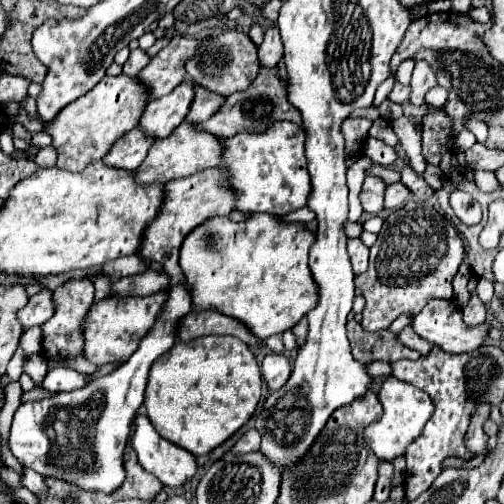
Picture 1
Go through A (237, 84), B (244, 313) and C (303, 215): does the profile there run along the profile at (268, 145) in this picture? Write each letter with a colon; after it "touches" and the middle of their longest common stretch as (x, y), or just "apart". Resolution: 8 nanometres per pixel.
A: apart
B: touches (263, 212)
C: touches (293, 210)

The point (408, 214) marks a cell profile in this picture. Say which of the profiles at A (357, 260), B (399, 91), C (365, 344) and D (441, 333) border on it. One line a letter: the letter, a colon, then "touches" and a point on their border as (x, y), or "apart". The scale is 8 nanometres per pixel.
A: touches (368, 264)
B: apart
C: touches (372, 331)
D: touches (429, 302)

